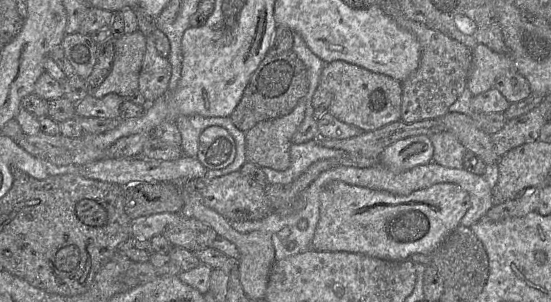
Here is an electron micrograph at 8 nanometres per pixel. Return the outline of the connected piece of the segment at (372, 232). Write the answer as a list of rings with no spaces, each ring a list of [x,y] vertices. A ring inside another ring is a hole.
[[[333,181],[320,194],[320,218],[311,250],[351,252],[391,261],[411,259],[415,254],[432,255],[470,207],[469,194],[452,183],[402,196]]]

